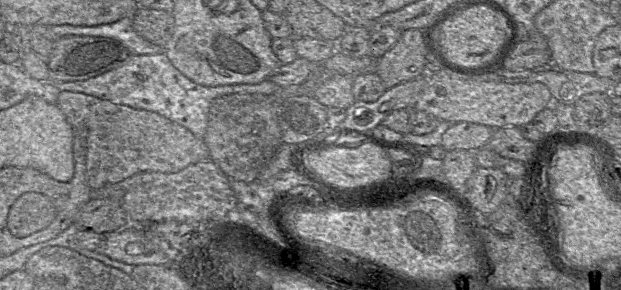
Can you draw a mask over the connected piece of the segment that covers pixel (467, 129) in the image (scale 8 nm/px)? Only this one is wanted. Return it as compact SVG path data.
M458 122L442 135L441 146L446 151L479 150L487 146L494 131L494 128L483 124Z

